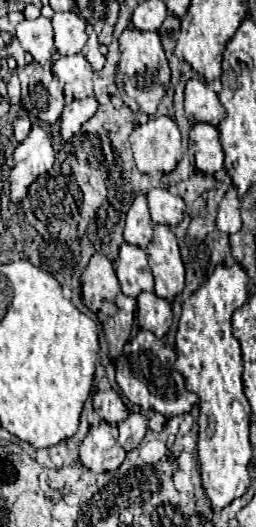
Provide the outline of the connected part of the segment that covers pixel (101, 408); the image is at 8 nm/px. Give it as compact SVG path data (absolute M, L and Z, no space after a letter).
M113 389L111 391L97 391L93 395L93 407L95 407L95 413L113 427L123 423L129 415L129 411L123 405L119 393L113 391Z

